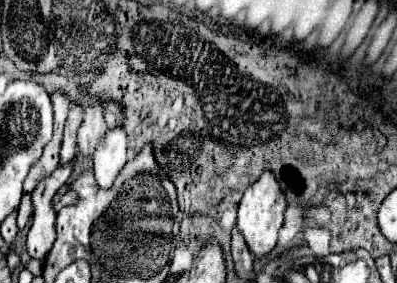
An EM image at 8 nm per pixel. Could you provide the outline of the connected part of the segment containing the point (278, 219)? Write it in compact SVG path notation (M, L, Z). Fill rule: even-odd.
M263 170L261 176L245 190L245 194L239 202L239 218L237 218L237 226L243 232L245 242L253 256L257 256L257 258L265 256L275 248L277 232L283 226L285 208L287 208L287 198L285 198L285 192L281 190L277 178L273 176L271 170Z

